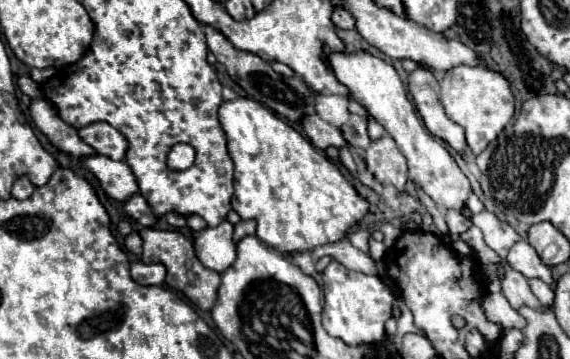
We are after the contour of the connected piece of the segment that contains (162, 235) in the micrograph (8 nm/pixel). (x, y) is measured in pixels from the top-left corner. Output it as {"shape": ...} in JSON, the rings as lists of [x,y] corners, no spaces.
{"shape":[[[143,228],[141,232],[143,238],[143,254],[141,254],[141,262],[151,264],[151,262],[159,262],[167,268],[167,278],[165,284],[173,290],[183,292],[191,304],[195,304],[201,310],[211,310],[215,300],[217,300],[217,290],[221,284],[221,276],[209,268],[205,268],[199,258],[195,256],[193,250],[193,242],[189,238],[185,238],[183,234],[175,232],[175,230],[153,230],[153,228]]]}

